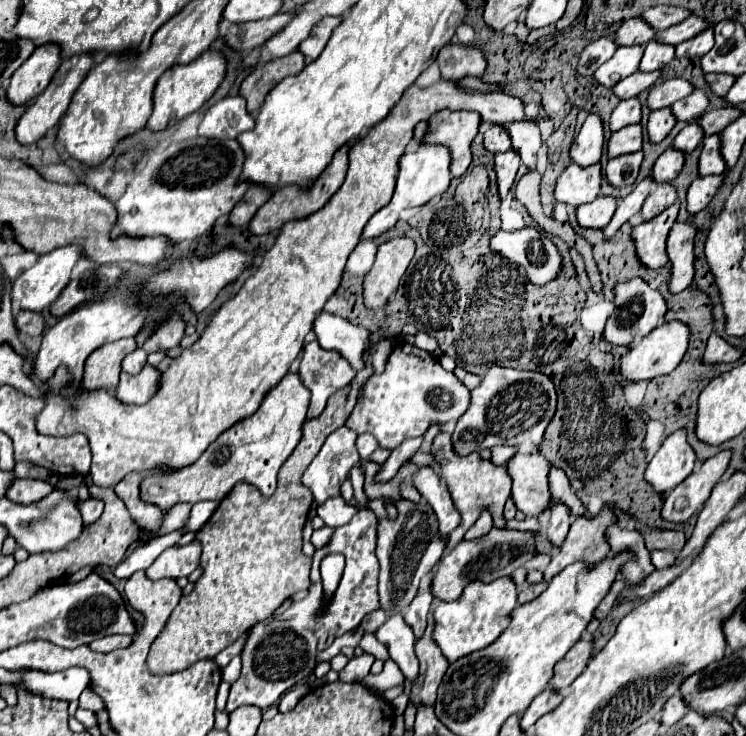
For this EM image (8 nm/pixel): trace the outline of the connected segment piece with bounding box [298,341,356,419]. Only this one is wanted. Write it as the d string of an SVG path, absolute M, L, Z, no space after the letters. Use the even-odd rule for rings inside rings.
M312 341L304 347L298 375L312 393L306 417L314 419L326 407L328 397L346 387L354 379L356 371L338 353L320 349L320 345Z

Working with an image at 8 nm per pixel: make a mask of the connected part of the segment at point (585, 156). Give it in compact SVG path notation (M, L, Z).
M588 115L578 137L570 147L570 157L580 167L590 167L600 161L604 149L604 127L598 115Z

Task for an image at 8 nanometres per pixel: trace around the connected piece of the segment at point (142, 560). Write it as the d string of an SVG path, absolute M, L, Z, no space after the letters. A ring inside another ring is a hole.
M180 528L174 531L174 533L164 535L164 537L156 537L156 539L148 541L148 543L142 543L132 555L128 555L128 557L114 569L114 575L116 575L118 579L128 579L132 573L144 571L164 549L176 545L176 543L182 539L183 535L184 530Z

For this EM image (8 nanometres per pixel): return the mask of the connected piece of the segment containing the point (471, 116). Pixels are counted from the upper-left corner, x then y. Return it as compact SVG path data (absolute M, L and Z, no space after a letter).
M436 111L428 119L428 129L422 137L426 145L444 145L450 151L450 173L452 177L460 177L466 173L472 161L470 145L478 133L480 115L472 111Z

